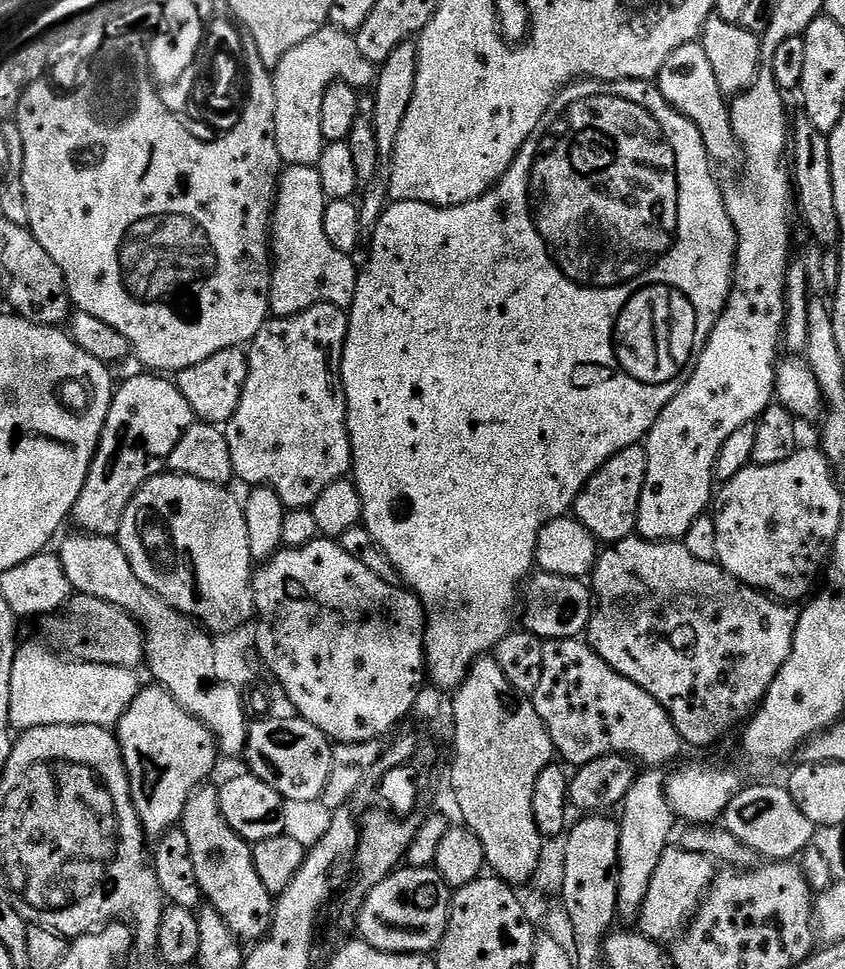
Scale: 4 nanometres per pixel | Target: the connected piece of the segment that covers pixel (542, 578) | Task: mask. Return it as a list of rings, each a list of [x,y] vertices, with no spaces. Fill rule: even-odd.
[[[540,572],[527,581],[522,592],[523,627],[541,640],[570,640],[587,633],[594,607],[594,593],[583,579],[575,580]]]

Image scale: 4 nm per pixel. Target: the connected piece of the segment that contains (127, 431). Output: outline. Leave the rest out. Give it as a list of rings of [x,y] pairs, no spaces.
[[[160,374],[144,375],[148,376],[130,377],[121,388],[119,385],[112,393],[112,405],[106,414],[106,426],[100,435],[96,456],[86,478],[86,486],[82,486],[82,494],[78,494],[78,502],[72,507],[71,523],[76,523],[81,533],[119,537],[126,506],[130,506],[134,494],[147,480],[165,471],[174,446],[178,446],[182,434],[186,434],[186,430],[194,422],[190,402],[182,398],[171,379]]]

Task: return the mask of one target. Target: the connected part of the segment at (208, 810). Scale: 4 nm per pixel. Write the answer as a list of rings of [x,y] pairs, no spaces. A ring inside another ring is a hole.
[[[201,786],[186,802],[182,831],[186,834],[186,842],[190,842],[190,858],[194,858],[194,870],[198,873],[200,895],[222,916],[222,922],[230,926],[230,930],[239,936],[241,941],[259,942],[268,935],[268,927],[272,925],[272,909],[274,897],[268,893],[266,886],[262,886],[262,878],[258,878],[258,870],[254,870],[252,861],[252,845],[243,840],[220,809],[220,794],[215,787]]]

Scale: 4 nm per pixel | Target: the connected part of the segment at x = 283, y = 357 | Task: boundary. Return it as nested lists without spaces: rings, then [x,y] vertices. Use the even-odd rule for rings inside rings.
[[[319,304],[310,310],[299,312],[297,316],[269,318],[262,326],[262,330],[258,330],[256,337],[247,345],[248,373],[246,374],[246,386],[242,390],[238,410],[234,410],[234,414],[229,418],[223,433],[230,446],[230,462],[235,479],[248,484],[247,486],[259,486],[274,490],[274,494],[278,494],[278,498],[283,502],[285,509],[311,508],[313,502],[318,498],[318,494],[322,494],[322,490],[326,490],[326,486],[345,479],[352,471],[352,447],[348,437],[348,403],[340,377],[342,354],[347,337],[348,312],[333,304]]]

